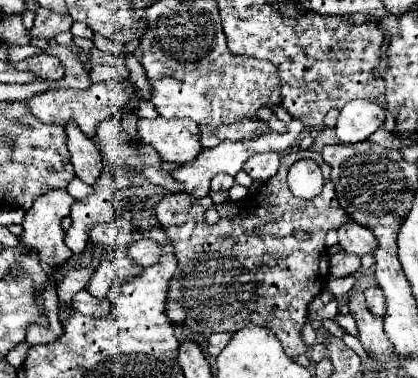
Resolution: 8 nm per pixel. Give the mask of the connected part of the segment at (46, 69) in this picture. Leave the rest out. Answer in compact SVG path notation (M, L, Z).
M38 53L38 55L32 55L28 59L24 59L22 63L16 63L18 69L22 71L34 71L38 77L42 79L48 79L48 81L56 81L56 79L62 79L64 77L64 65L60 63L58 57L52 57L52 55L46 55L46 53Z

